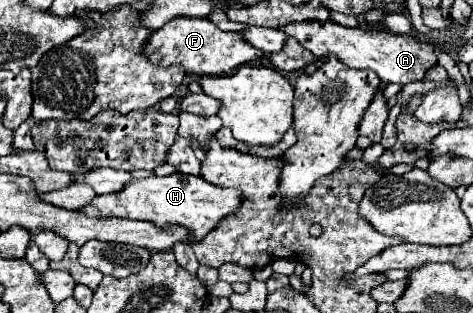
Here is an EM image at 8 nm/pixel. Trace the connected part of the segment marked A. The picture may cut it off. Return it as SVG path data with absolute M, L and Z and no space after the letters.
M307 21L299 25L283 25L283 29L279 31L287 33L289 37L295 37L315 57L337 55L337 59L345 63L347 67L371 69L385 83L407 85L411 81L421 81L425 71L437 63L433 45L409 35L395 35L389 31L375 31L375 29L361 29L361 27L343 27L335 21L325 21L323 25L319 25L317 21Z

